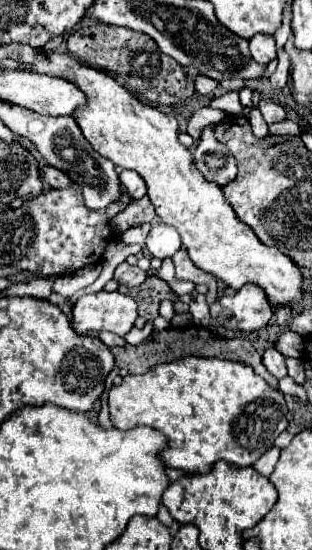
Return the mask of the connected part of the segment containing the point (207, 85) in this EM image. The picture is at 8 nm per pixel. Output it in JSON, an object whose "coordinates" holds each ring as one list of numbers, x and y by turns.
{"coordinates":[[199,74,197,75,197,79,195,79,195,89,197,89,197,93,201,93,201,95,211,95,217,85,219,85,217,81,205,75]]}

